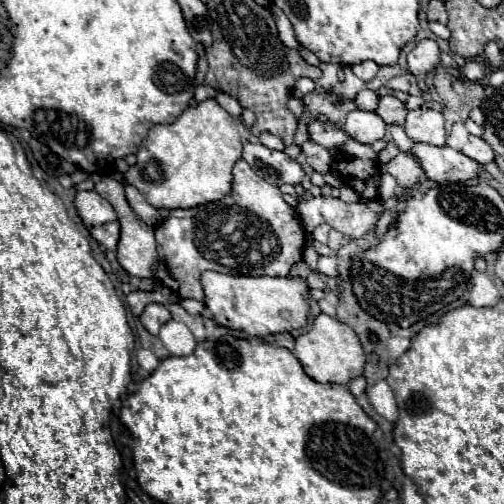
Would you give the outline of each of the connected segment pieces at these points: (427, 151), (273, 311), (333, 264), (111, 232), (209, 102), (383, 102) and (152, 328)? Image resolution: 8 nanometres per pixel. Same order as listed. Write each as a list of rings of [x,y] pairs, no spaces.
[[[415,143],[411,153],[419,159],[423,171],[429,179],[437,183],[445,181],[467,181],[475,179],[483,173],[483,165],[473,161],[471,157],[455,151],[451,147],[431,147],[425,143]]]
[[[205,271],[201,275],[201,283],[205,289],[205,307],[223,327],[239,329],[253,337],[265,337],[307,325],[311,289],[303,277],[245,277]]]
[[[329,255],[329,257],[319,257],[317,261],[317,269],[323,271],[325,275],[331,275],[331,271],[337,271],[337,257],[335,255]]]
[[[105,223],[105,225],[99,225],[99,227],[93,227],[91,229],[91,237],[103,245],[105,249],[111,249],[115,251],[117,249],[117,241],[119,241],[119,223]]]
[[[205,99],[197,107],[187,107],[173,123],[151,127],[137,151],[137,163],[125,173],[125,183],[137,187],[153,207],[199,207],[231,193],[231,169],[239,159],[241,139],[237,119],[215,99]]]
[[[386,95],[380,98],[377,107],[377,113],[381,115],[382,119],[388,124],[396,124],[401,127],[404,126],[407,109],[403,102],[393,95]]]
[[[149,303],[149,305],[145,307],[145,311],[141,313],[139,319],[141,319],[143,327],[145,327],[151,335],[157,335],[159,329],[161,329],[161,325],[165,325],[165,323],[171,319],[171,313],[169,313],[163,305],[159,305],[159,303]]]

